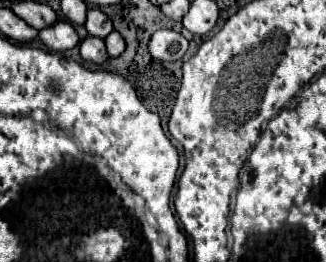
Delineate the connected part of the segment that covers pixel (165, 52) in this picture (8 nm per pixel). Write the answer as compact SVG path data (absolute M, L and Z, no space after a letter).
M158 29L150 39L150 55L158 61L178 61L188 49L188 39L172 29Z

